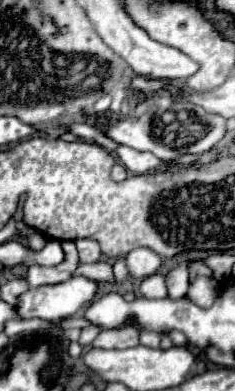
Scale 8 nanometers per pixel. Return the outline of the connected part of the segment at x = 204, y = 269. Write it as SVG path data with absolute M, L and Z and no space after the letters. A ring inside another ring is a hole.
M205 259L189 261L189 281L193 281L195 277L209 277L209 279L213 279L213 269L207 267Z

